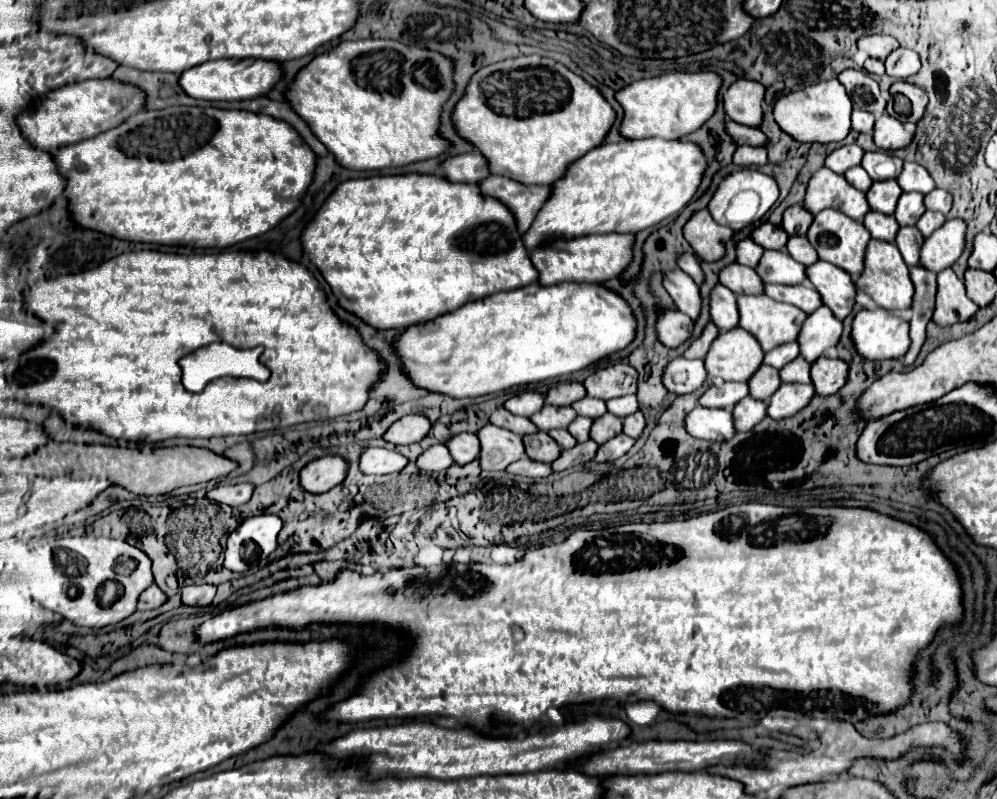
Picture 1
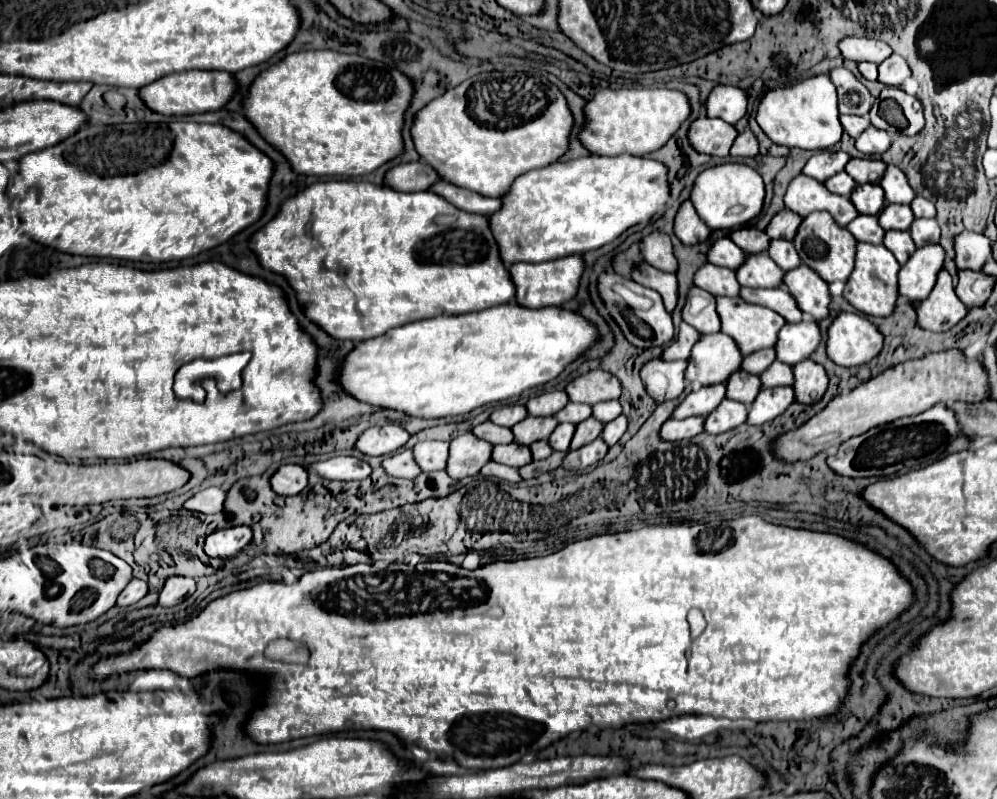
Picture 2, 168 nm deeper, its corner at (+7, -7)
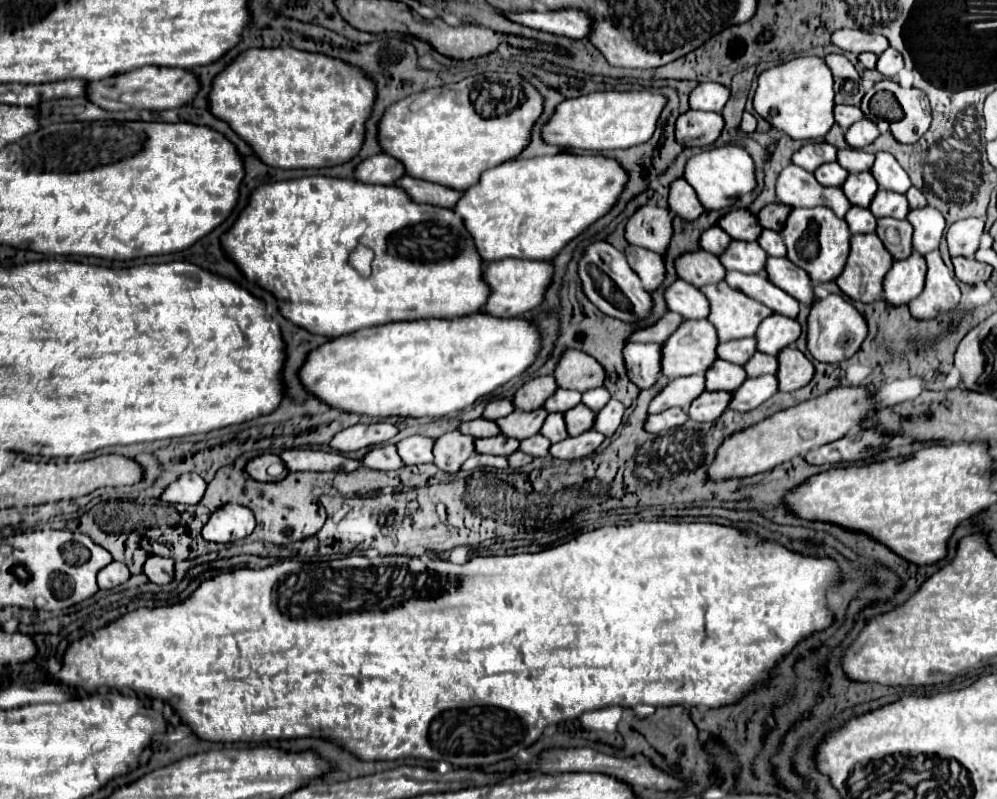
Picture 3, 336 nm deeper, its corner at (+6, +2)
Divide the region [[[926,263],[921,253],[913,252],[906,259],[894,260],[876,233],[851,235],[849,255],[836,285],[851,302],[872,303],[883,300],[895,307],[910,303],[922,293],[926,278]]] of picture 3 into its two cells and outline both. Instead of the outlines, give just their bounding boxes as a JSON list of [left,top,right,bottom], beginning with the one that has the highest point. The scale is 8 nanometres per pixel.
[[835,233,893,303],[882,253,926,307]]

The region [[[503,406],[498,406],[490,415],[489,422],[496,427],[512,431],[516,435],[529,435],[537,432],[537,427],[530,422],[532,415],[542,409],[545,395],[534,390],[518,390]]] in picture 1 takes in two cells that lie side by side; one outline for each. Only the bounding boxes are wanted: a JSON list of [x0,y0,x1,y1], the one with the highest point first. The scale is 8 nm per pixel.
[[503,390,545,418],[489,406,537,436]]

